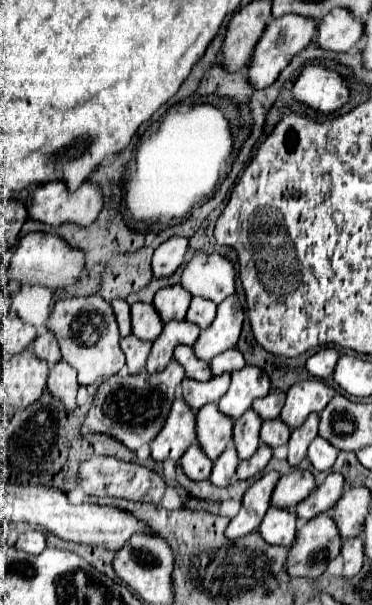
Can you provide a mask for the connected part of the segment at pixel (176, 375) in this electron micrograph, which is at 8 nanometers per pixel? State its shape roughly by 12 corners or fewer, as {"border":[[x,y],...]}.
{"border":[[184,367],[110,377],[82,433],[132,451],[158,435]]}

